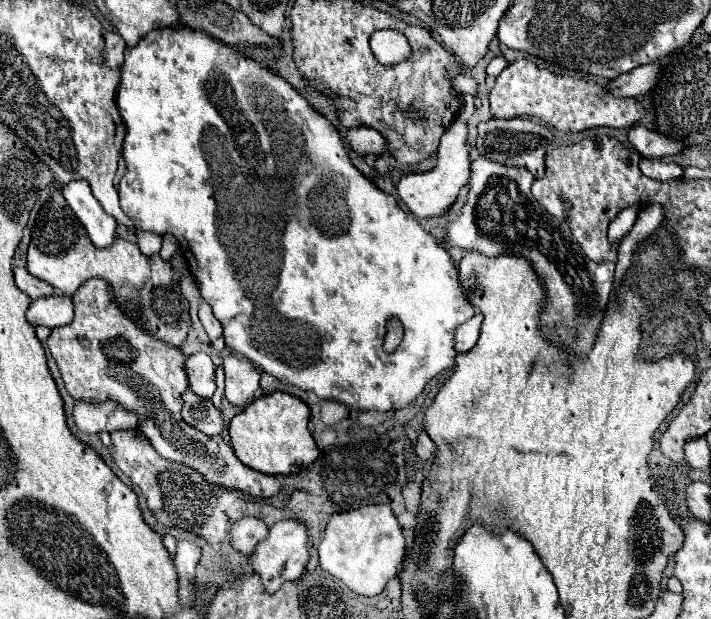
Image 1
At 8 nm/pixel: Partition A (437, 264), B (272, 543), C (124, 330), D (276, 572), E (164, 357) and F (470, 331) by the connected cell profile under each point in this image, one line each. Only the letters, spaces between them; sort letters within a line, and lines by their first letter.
A
B D
C E
F

